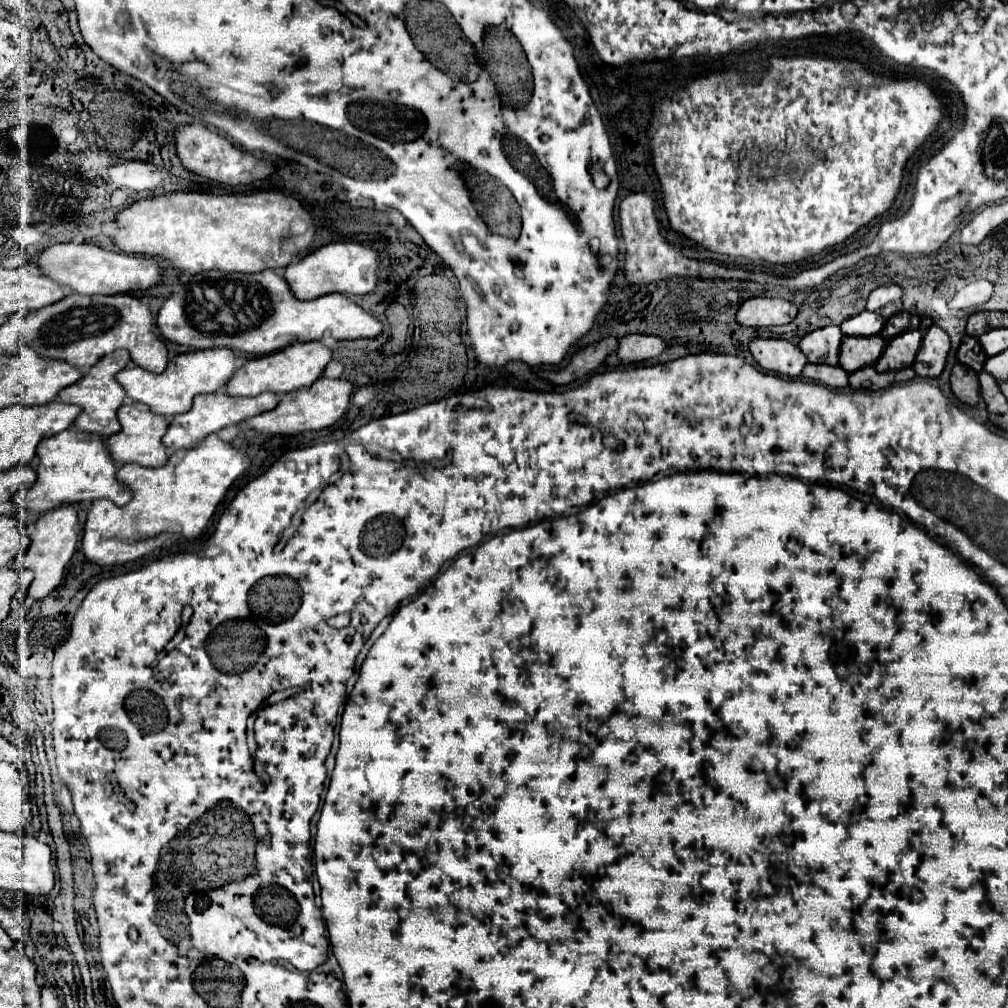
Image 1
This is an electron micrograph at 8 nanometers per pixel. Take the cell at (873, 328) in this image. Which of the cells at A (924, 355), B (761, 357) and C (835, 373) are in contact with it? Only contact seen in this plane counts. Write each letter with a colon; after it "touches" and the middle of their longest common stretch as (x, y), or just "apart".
A: apart
B: apart
C: apart

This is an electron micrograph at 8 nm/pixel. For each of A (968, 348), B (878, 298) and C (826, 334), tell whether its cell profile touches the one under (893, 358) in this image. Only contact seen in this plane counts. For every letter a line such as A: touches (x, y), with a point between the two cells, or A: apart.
A: apart
B: apart
C: apart

